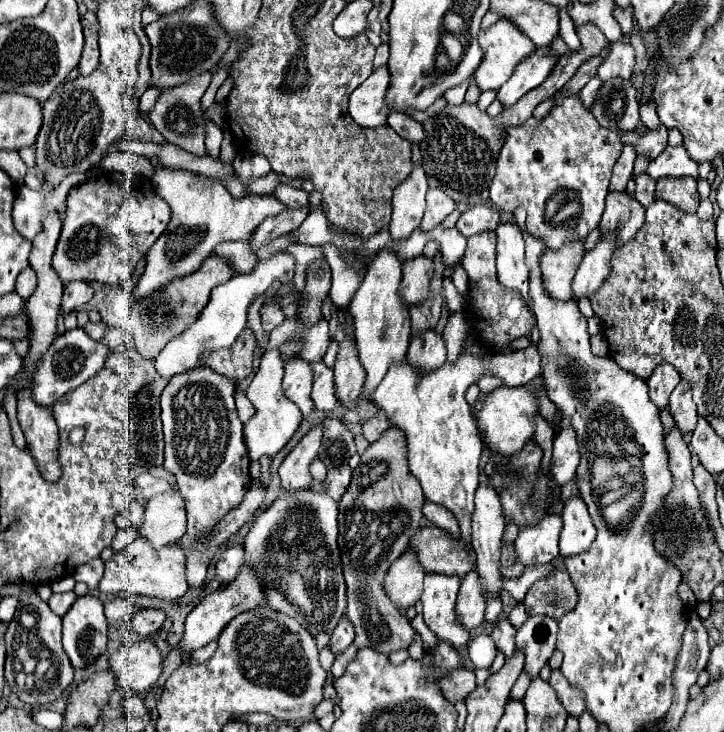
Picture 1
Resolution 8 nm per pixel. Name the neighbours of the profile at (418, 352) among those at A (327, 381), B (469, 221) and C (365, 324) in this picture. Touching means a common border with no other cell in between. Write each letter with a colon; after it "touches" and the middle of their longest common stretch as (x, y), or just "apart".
A: apart
B: apart
C: touches (408, 347)

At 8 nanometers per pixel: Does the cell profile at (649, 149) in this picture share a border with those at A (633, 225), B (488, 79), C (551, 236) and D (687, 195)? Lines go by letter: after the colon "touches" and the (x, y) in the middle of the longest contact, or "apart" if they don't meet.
A: apart
B: apart
C: touches (621, 139)
D: apart

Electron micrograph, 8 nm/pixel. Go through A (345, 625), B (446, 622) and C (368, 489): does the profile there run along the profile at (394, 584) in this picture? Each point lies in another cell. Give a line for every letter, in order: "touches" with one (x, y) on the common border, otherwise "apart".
A: apart
B: touches (422, 586)
C: touches (384, 580)

